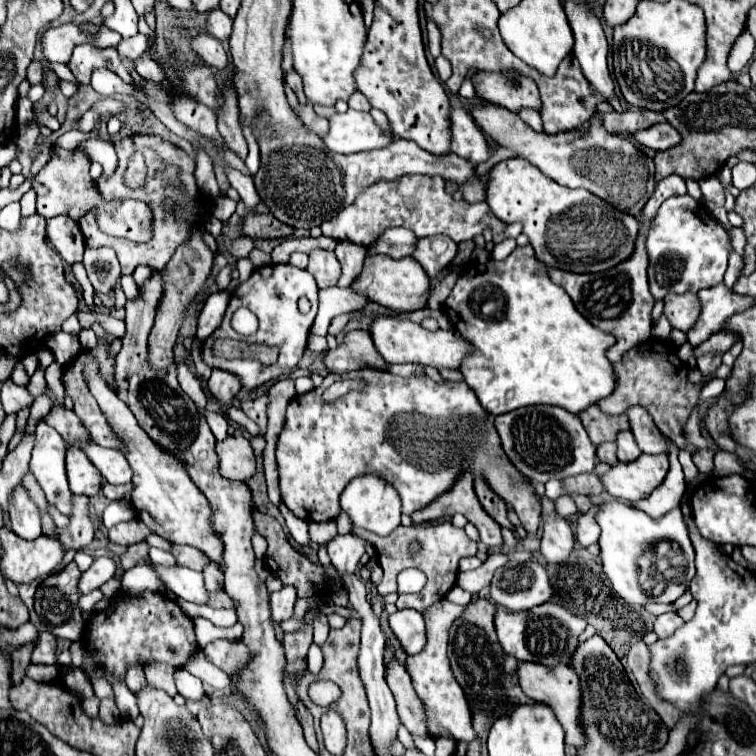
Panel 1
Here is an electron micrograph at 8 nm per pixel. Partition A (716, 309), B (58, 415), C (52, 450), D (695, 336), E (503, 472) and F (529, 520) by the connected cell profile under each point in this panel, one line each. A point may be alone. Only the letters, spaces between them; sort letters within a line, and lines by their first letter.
A D
B
C
E F

